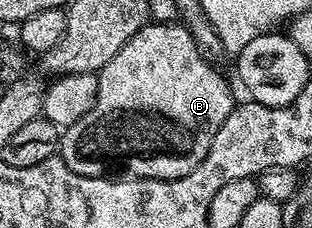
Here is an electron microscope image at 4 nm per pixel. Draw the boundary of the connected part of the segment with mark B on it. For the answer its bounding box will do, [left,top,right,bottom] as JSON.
[59,22,235,179]

